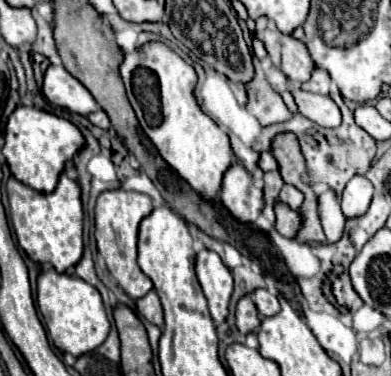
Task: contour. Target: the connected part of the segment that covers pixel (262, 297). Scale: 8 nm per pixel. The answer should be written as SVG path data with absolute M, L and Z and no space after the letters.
M257 289L251 293L251 299L257 305L257 311L261 317L273 317L275 313L279 313L281 305L279 299L275 295L271 295L267 289Z

